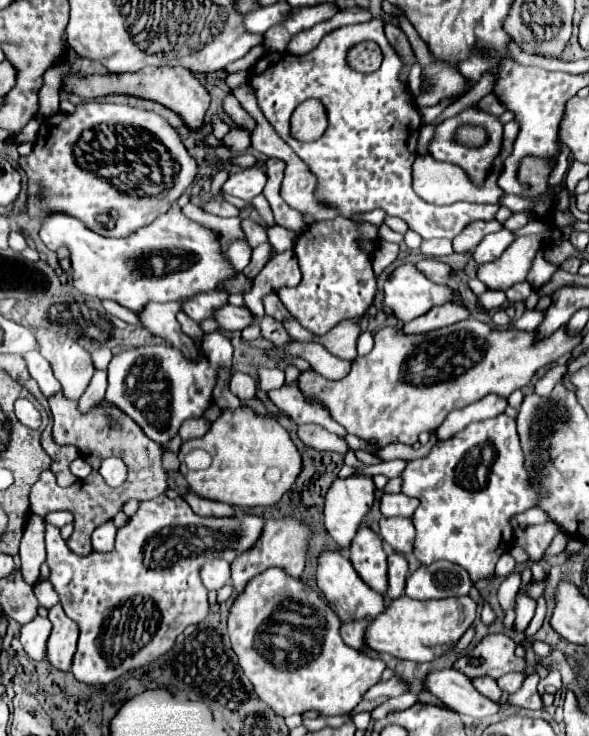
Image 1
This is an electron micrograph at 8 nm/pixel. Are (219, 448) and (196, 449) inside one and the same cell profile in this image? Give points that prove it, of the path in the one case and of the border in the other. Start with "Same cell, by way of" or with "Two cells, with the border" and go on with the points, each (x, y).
Same cell, by way of (215, 438)

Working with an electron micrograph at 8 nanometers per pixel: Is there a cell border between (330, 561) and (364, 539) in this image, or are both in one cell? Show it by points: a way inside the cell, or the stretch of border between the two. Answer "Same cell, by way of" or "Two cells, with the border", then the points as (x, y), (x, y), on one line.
Two cells, with the border (346, 554), (349, 557), (349, 560), (351, 561), (353, 568), (361, 577), (361, 580), (364, 580), (374, 591), (386, 595)

